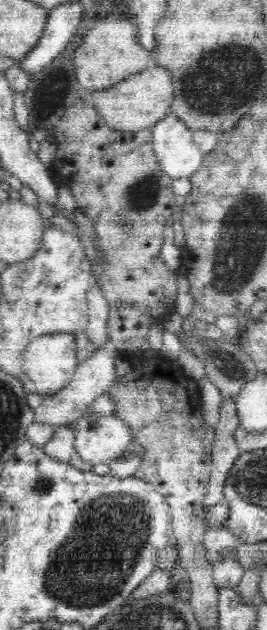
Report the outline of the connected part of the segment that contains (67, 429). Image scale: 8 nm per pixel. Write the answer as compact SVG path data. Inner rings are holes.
M74 425L55 426L55 434L51 436L51 440L42 446L43 452L54 458L68 462L75 468L81 470L89 470L92 464L84 461L77 451L75 451Z

